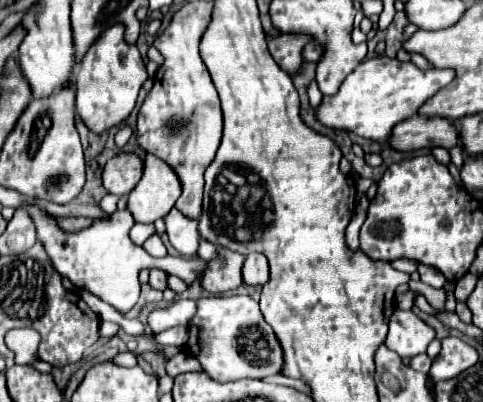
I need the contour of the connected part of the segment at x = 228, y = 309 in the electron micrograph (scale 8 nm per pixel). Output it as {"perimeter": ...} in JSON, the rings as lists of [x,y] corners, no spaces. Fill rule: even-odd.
{"perimeter":[[[249,296],[201,298],[197,302],[197,316],[193,316],[193,320],[189,322],[187,350],[201,362],[203,370],[217,382],[233,382],[233,380],[241,380],[241,378],[263,378],[263,376],[279,374],[279,370],[281,370],[281,346],[277,344],[277,338],[275,338],[273,330],[269,328],[269,324],[265,324],[259,304],[255,300],[251,300]],[[253,328],[261,330],[261,332],[255,332],[255,338],[257,338],[257,334],[261,334],[261,338],[265,342],[265,350],[261,350],[261,342],[257,342],[253,346]]]}

